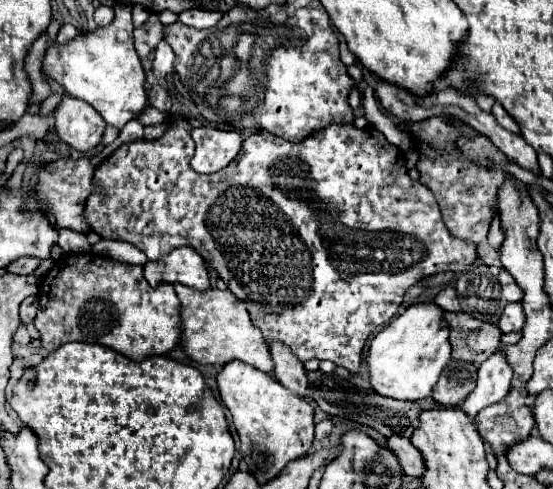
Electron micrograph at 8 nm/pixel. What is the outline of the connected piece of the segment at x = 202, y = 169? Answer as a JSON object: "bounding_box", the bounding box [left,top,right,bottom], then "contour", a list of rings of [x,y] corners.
{"bounding_box":[191,128,241,174],"contour":[[[195,128],[191,132],[195,140],[195,156],[191,158],[191,168],[199,174],[213,174],[225,168],[241,148],[241,134],[231,130],[217,130],[217,128]]]}

